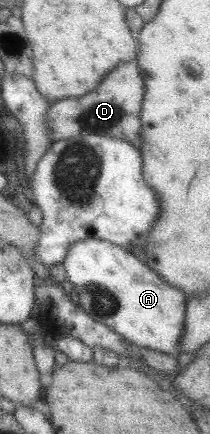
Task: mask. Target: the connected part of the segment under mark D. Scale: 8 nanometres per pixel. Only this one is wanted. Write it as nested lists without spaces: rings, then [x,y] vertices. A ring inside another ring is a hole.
[[[135,59],[118,64],[109,71],[100,83],[88,93],[78,97],[62,98],[52,101],[46,112],[45,120],[49,129],[51,143],[72,137],[72,135],[100,134],[120,138],[140,145],[140,101],[145,87]]]

